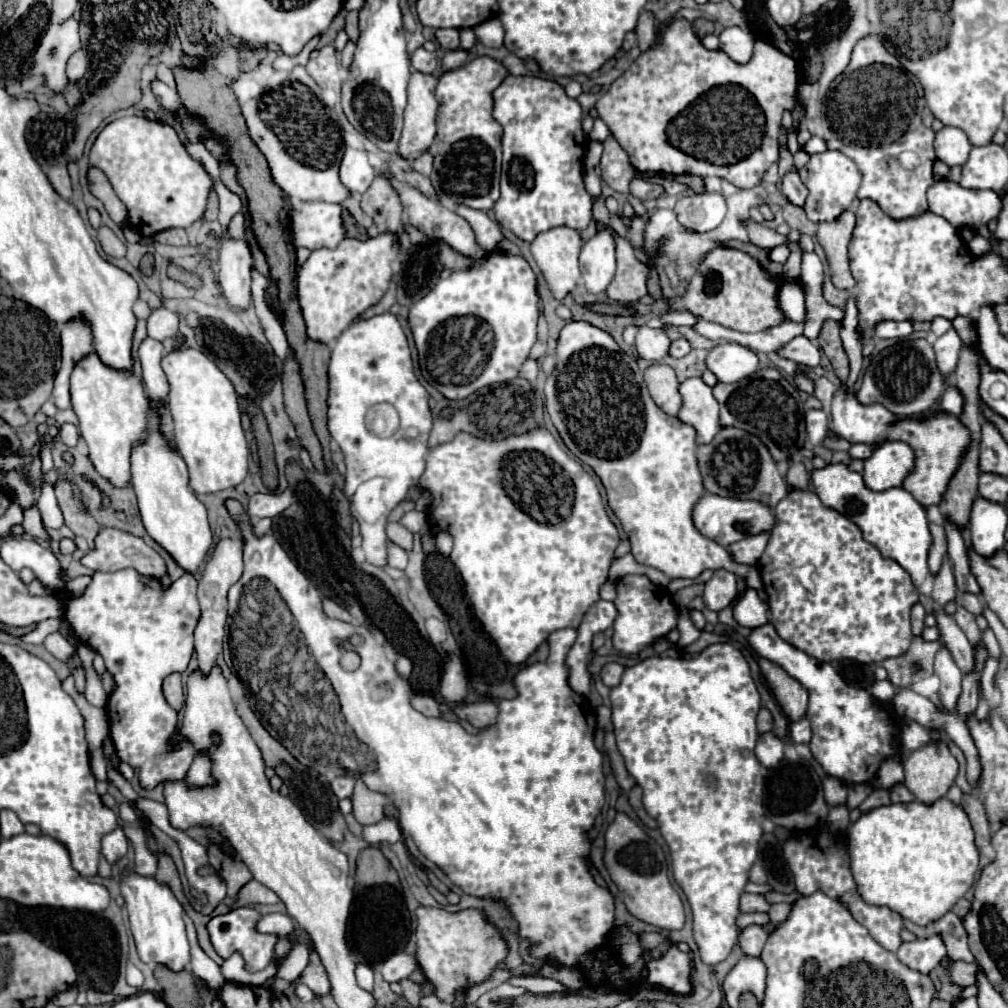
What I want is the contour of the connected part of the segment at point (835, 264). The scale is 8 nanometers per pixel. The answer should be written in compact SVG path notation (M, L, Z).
M844 211L838 219L830 223L820 223L816 233L816 239L822 245L830 265L832 283L838 289L846 289L846 291L852 291L856 287L856 281L848 265L848 243L850 243L854 225L856 225L856 215L852 211Z

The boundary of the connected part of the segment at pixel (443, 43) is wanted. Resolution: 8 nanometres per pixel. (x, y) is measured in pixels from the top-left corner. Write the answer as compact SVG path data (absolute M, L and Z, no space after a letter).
M436 29L436 41L446 51L458 49L458 29Z

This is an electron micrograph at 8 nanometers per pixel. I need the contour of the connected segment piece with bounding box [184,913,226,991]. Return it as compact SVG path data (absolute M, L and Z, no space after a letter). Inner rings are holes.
M184 913L184 921L186 921L186 933L188 933L188 941L190 941L190 969L192 973L196 973L210 989L218 991L222 983L226 983L226 979L220 973L220 967L202 951L202 947L198 945L198 937L196 937L196 929L192 925L192 919Z

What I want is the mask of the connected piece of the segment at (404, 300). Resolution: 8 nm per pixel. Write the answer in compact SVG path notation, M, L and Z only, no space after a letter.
M442 239L416 245L404 263L404 297L400 297L398 303L412 305L422 299L432 289L442 269L466 269L472 263L470 257L454 251Z

